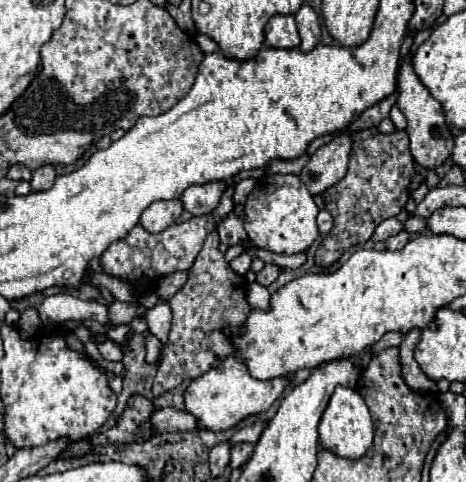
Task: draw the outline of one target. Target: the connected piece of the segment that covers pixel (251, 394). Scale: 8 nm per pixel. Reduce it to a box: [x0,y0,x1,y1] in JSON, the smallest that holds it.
[185,355,287,431]

